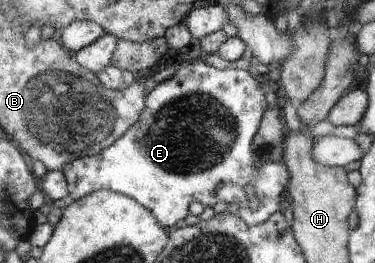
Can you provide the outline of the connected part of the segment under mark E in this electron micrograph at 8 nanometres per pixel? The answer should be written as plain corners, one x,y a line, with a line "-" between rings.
202,58
180,65
172,78
147,93
140,118
120,138
97,155
78,157
64,164
61,171
67,180
68,197
78,200
100,189
125,194
147,208
166,230
176,227
190,214
188,206
194,201
204,207
213,207
217,202
238,204
238,215
248,226
268,220
278,211
289,176
282,160
261,163
252,150
252,139
268,107
262,84
248,71
217,69

